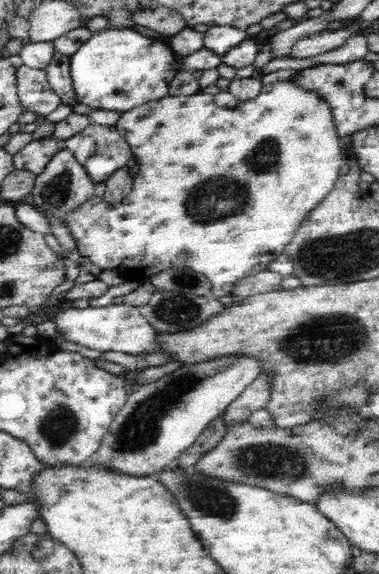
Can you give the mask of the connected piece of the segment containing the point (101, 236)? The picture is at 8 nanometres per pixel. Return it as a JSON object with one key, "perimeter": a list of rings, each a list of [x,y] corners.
{"perimeter":[[[284,78],[284,80],[276,80],[272,84],[266,84],[266,86],[262,85],[256,98],[240,103],[234,108],[220,107],[215,103],[212,94],[203,91],[192,94],[192,96],[170,96],[168,94],[158,100],[136,105],[132,110],[123,112],[115,125],[128,141],[135,158],[142,160],[142,164],[136,168],[136,170],[140,170],[140,168],[142,170],[140,170],[140,174],[135,172],[132,190],[117,203],[110,203],[106,197],[92,195],[78,208],[61,216],[60,222],[64,222],[70,236],[74,238],[80,256],[88,258],[93,266],[97,266],[101,271],[116,270],[125,279],[137,282],[149,279],[160,270],[166,270],[172,266],[188,266],[200,274],[206,274],[206,278],[211,284],[209,294],[224,300],[228,300],[235,282],[257,272],[265,271],[268,263],[285,252],[287,244],[292,240],[293,234],[302,224],[305,216],[312,212],[312,209],[316,208],[328,196],[328,193],[332,192],[339,179],[340,168],[346,162],[345,151],[340,147],[340,135],[336,130],[334,113],[332,113],[328,99],[320,91],[296,83],[294,78]]]}

